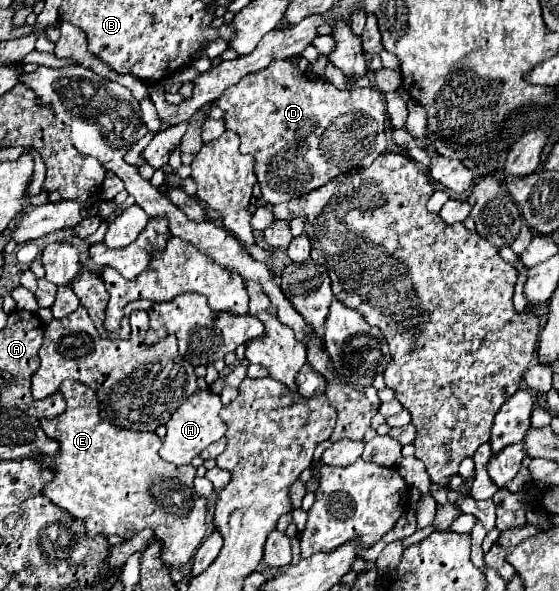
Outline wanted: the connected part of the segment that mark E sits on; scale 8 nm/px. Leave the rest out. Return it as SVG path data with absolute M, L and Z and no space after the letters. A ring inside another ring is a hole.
M66 380L60 386L60 392L64 394L66 400L66 412L58 418L44 418L42 420L42 430L46 436L54 438L60 442L60 454L50 458L50 456L36 456L44 468L56 470L56 478L44 488L44 496L50 498L54 504L70 512L72 516L84 520L88 536L122 536L122 538L132 538L144 528L150 528L158 540L164 542L162 550L162 562L166 568L180 568L190 562L194 556L196 548L202 544L204 534L206 534L206 500L196 496L194 492L194 476L196 468L192 464L188 466L174 466L164 462L158 456L160 450L160 438L154 432L134 432L134 430L124 430L116 428L108 422L104 422L98 414L98 400L96 394L74 380Z

